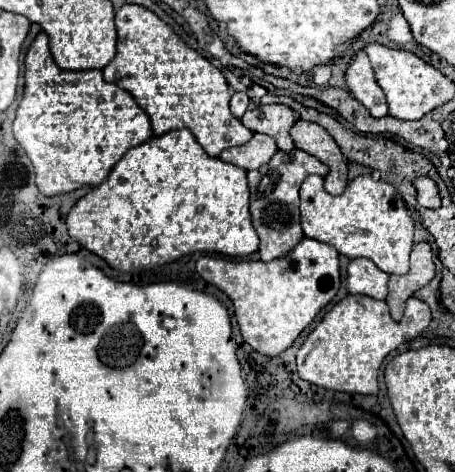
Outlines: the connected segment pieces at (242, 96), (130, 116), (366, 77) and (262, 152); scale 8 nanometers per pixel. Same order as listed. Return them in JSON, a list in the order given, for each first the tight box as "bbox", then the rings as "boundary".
[{"bbox":[230,93,250,119],"boundary":[[[234,93],[232,99],[230,99],[230,111],[232,111],[232,115],[240,119],[246,113],[248,103],[250,103],[250,99],[248,99],[246,93]]]},{"bbox":[14,31,152,197],"boundary":[[[44,31],[32,41],[24,67],[26,83],[14,119],[14,137],[34,165],[40,193],[54,197],[82,185],[100,185],[128,149],[152,137],[148,115],[126,89],[104,83],[98,69],[60,69],[54,63]]]},{"bbox":[346,51,388,117],"boundary":[[[358,51],[352,57],[352,61],[346,69],[346,85],[348,85],[348,91],[352,93],[352,97],[358,99],[370,111],[372,117],[388,115],[386,97],[384,97],[380,85],[376,83],[372,65],[364,51]]]},{"bbox":[220,133,278,171],"boundary":[[[254,133],[254,137],[248,143],[222,151],[220,159],[250,171],[250,169],[258,169],[258,167],[266,165],[276,151],[278,151],[278,147],[272,137],[262,135],[262,133]]]}]

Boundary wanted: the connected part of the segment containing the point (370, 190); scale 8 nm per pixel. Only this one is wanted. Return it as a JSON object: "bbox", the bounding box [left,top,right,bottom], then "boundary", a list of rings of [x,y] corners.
{"bbox":[300,175,414,275],"boundary":[[[308,175],[300,187],[300,213],[302,213],[302,231],[306,237],[316,239],[320,243],[332,245],[340,255],[346,255],[350,259],[354,257],[368,257],[372,259],[384,273],[396,273],[404,275],[410,267],[410,249],[414,245],[414,221],[406,213],[404,201],[398,195],[396,187],[386,181],[376,181],[370,175],[358,175],[352,179],[346,187],[346,191],[338,197],[332,197],[324,189],[324,181],[320,175]]]}

